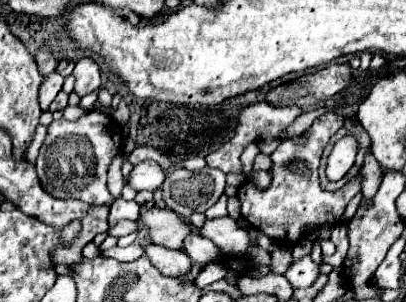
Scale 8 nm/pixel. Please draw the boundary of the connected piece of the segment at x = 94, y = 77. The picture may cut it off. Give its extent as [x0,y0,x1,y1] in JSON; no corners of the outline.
[74,57,100,97]

